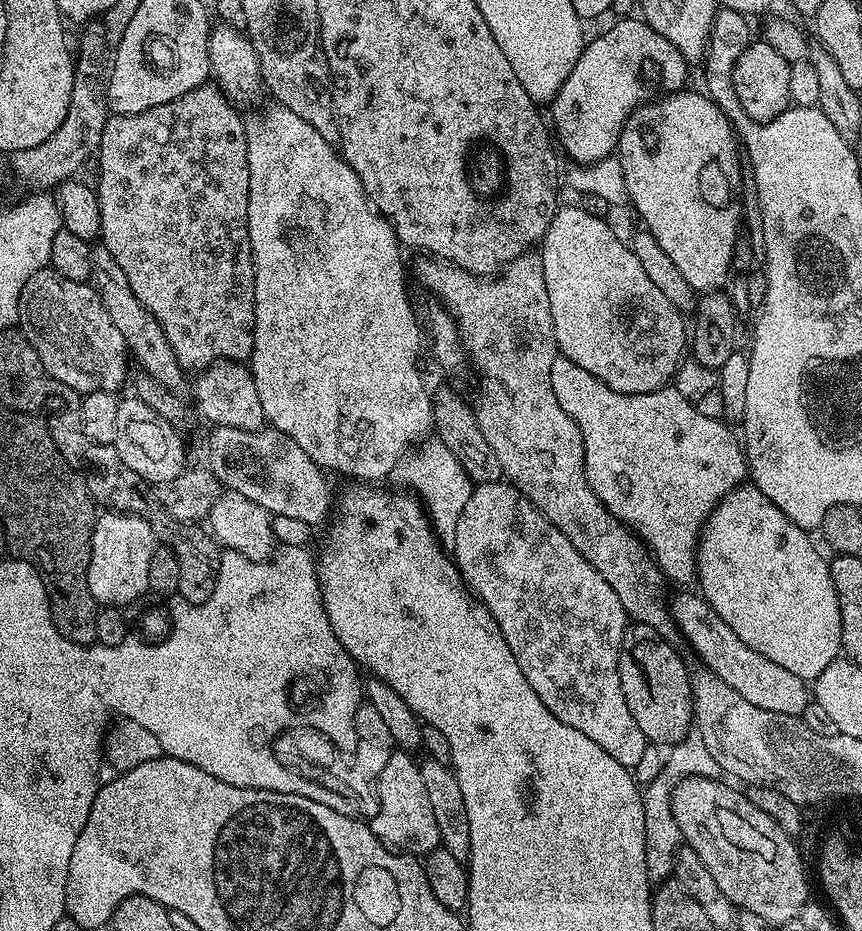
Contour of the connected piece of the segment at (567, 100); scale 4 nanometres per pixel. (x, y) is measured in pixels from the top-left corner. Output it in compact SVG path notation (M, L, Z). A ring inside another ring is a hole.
M622 18L617 24L610 25L601 36L593 40L591 37L585 43L574 70L570 70L566 82L556 92L555 100L551 101L550 124L563 155L576 160L572 162L577 165L591 166L609 159L619 149L620 135L637 107L632 100L632 18Z

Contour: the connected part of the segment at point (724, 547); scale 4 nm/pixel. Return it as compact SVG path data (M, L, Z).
M741 483L712 509L696 549L696 572L700 580L699 591L708 605L738 638L742 638L742 642L746 642L746 646L750 646L750 650L770 658L770 662L778 662L782 670L798 674L800 680L814 682L842 652L840 595L834 586L829 561L824 561L825 553L811 541L792 546L792 536L797 532L792 530L793 526L795 522L774 506L755 484Z

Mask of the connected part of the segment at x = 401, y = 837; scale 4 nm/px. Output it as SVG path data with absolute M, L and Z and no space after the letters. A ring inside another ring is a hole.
M397 750L393 752L390 762L382 766L378 777L380 805L376 808L376 817L370 820L370 827L385 848L397 854L424 858L429 852L441 847L440 834L434 818L434 806L430 804L425 783L422 782L420 764L408 756L411 755L407 751Z

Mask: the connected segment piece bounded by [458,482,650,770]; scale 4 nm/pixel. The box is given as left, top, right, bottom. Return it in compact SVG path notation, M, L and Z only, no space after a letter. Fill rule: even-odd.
M497 482L475 485L470 494L470 502L466 502L466 510L462 510L462 518L458 518L461 530L468 525L468 520L496 520L496 524L492 524L492 528L496 528L496 536L504 532L504 544L496 544L496 548L508 548L508 564L504 564L504 576L512 572L516 580L524 580L524 572L528 572L528 588L508 588L508 584L492 584L492 592L496 592L496 596L488 596L488 600L492 600L492 604L496 604L496 612L500 612L500 620L496 624L500 628L502 638L506 638L522 674L526 674L534 694L542 698L542 702L548 707L550 714L554 714L554 718L566 722L566 726L574 726L574 730L582 730L582 734L586 734L590 742L598 742L598 746L602 746L602 750L606 750L606 754L610 754L614 762L622 762L622 766L634 769L636 764L642 761L642 754L650 746L650 741L644 737L642 730L638 730L638 722L634 722L634 714L630 714L630 706L626 706L626 698L622 694L620 685L620 664L614 664L614 674L612 674L612 595L616 591L610 586L610 582L606 582L606 578L602 578L602 574L594 570L592 563L568 541L566 534L558 531L545 518L543 512L539 512L513 484Z

